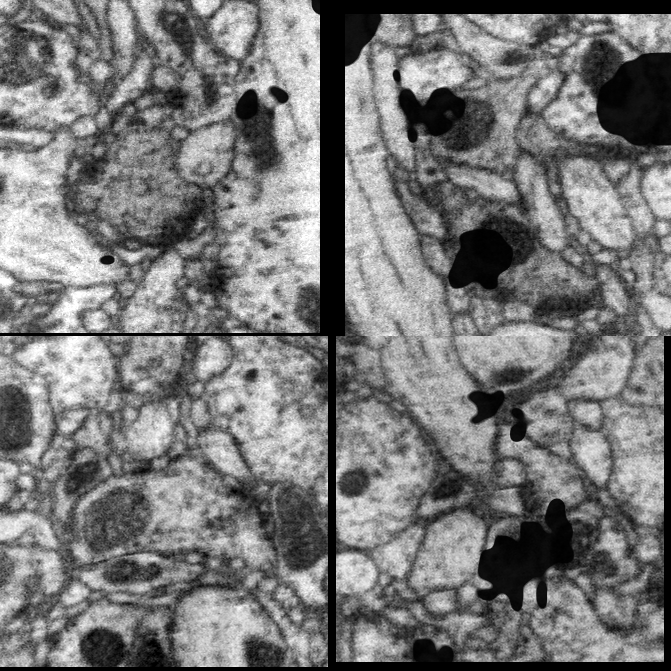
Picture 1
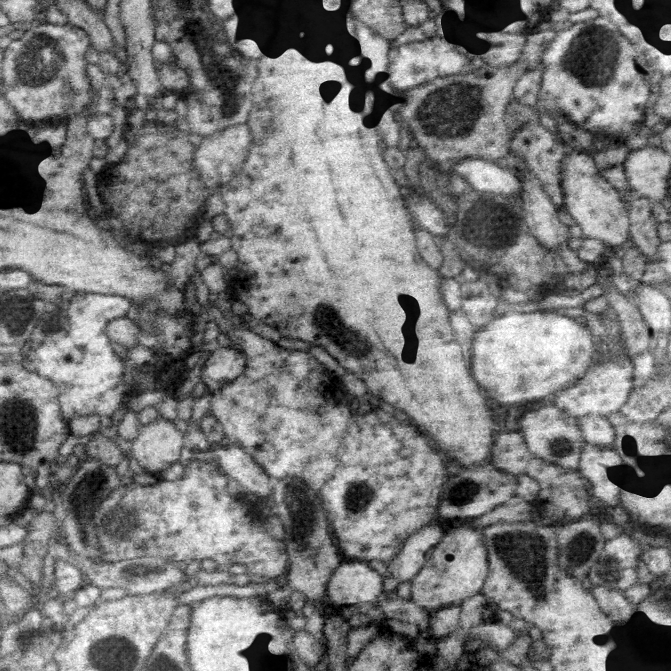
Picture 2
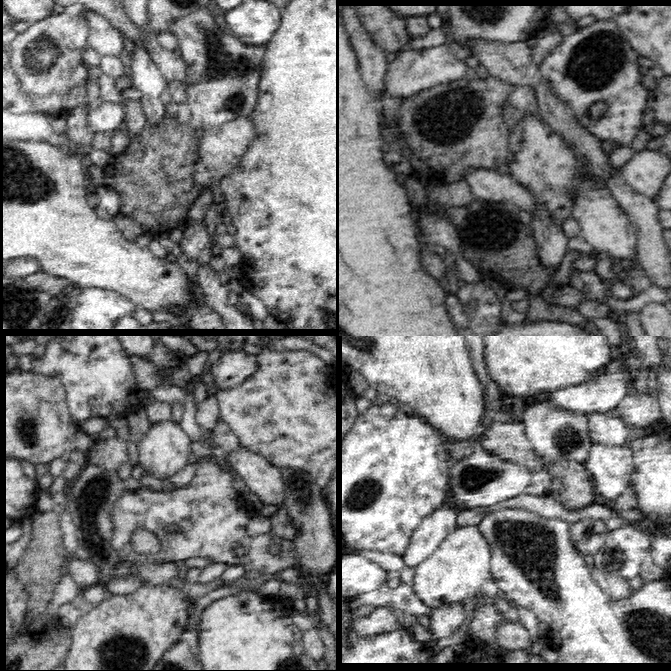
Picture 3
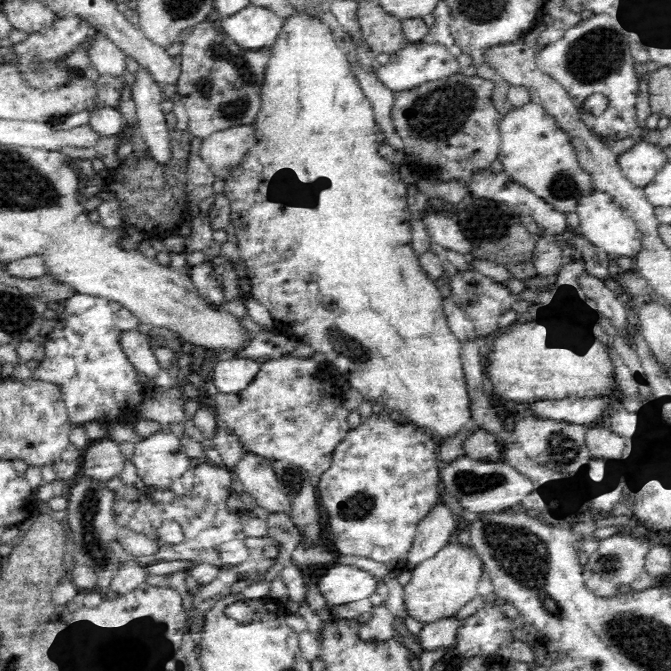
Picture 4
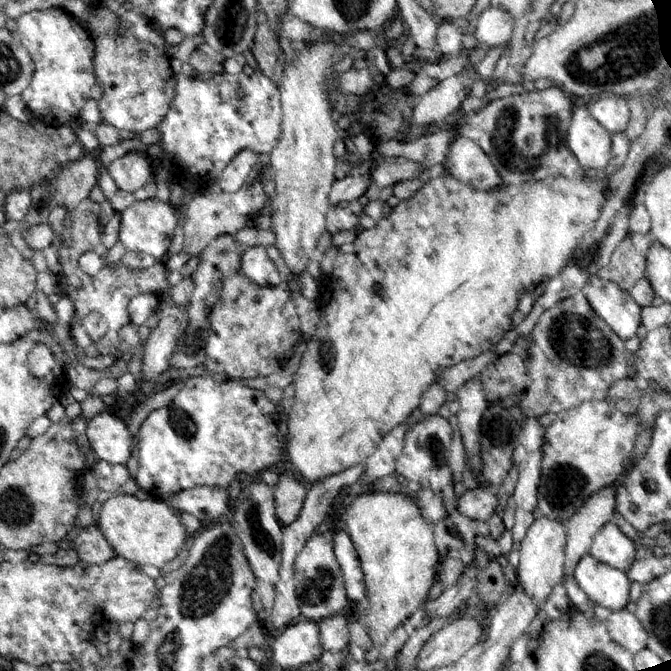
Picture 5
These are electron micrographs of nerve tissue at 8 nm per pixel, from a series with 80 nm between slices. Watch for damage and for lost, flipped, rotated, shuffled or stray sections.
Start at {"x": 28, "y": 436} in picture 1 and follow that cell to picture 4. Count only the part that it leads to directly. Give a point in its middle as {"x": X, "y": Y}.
{"x": 16, "y": 419}

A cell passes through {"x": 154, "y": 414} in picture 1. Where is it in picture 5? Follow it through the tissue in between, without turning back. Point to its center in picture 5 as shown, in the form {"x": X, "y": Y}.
{"x": 148, "y": 226}

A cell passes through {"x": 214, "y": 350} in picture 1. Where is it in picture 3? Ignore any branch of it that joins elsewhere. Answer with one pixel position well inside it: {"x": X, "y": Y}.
{"x": 233, "y": 366}

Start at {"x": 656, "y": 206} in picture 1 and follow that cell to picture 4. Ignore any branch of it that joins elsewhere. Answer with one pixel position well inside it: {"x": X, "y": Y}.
{"x": 641, "y": 164}

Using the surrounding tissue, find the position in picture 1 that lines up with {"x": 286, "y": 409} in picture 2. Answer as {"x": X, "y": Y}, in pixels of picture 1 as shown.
{"x": 278, "y": 405}

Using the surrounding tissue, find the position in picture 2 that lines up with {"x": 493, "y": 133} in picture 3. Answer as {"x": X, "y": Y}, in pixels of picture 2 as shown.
{"x": 490, "y": 127}

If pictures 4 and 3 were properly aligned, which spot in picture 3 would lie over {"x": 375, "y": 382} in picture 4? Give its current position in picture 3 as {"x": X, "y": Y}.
{"x": 381, "y": 374}

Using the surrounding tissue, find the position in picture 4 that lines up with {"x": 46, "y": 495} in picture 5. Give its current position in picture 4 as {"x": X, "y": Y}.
{"x": 370, "y": 664}

